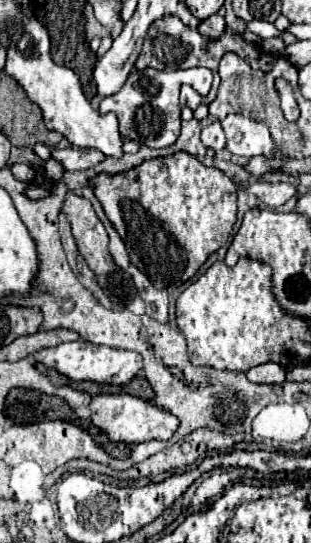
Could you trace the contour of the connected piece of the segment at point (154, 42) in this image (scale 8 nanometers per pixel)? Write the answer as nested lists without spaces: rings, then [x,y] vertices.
[[[164,16],[160,20],[156,20],[150,28],[148,34],[144,38],[144,48],[142,54],[136,60],[136,68],[144,70],[144,68],[156,68],[156,70],[180,70],[180,68],[194,68],[194,66],[204,66],[210,68],[214,72],[214,84],[210,94],[204,98],[194,90],[182,90],[180,94],[180,104],[188,106],[190,110],[196,110],[200,104],[210,104],[216,98],[216,90],[220,84],[220,76],[218,76],[218,62],[226,52],[234,52],[238,56],[242,56],[252,68],[258,68],[258,48],[254,44],[248,44],[240,32],[236,32],[234,28],[226,26],[224,34],[216,40],[204,38],[200,36],[200,32],[196,28],[190,28],[186,24],[182,24],[182,20],[178,20],[178,16]]]

